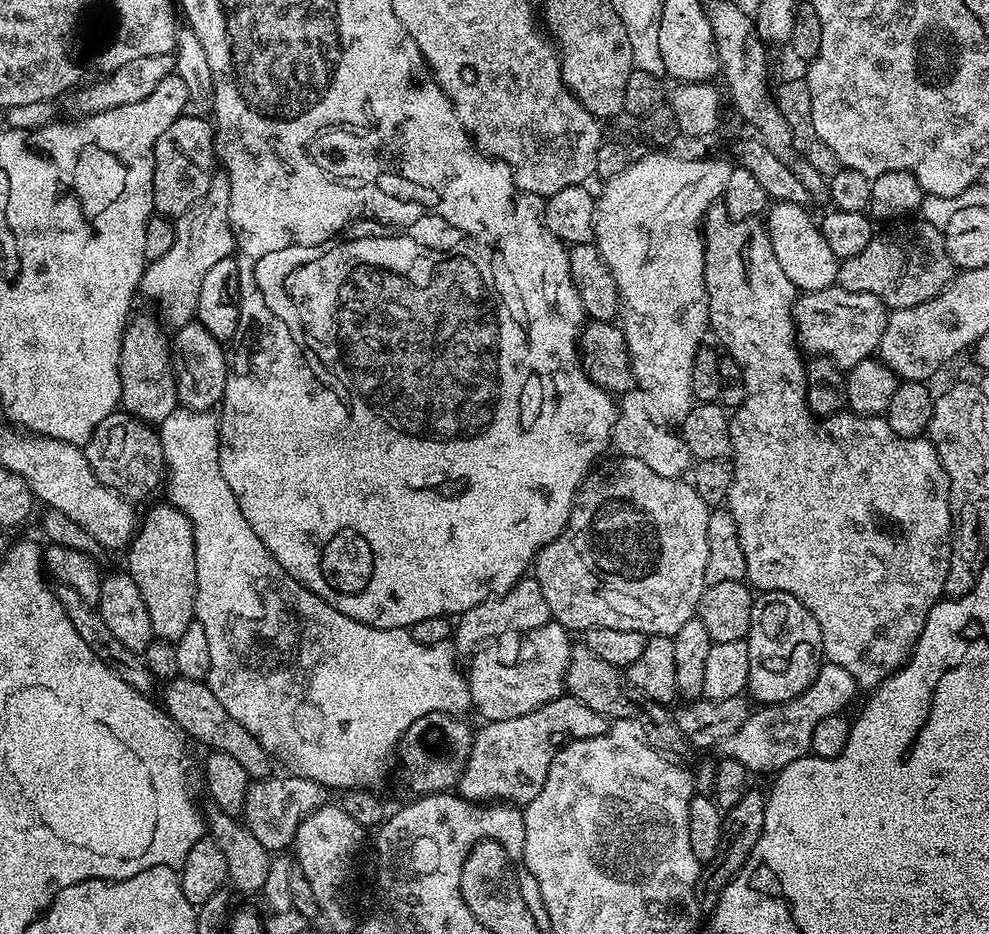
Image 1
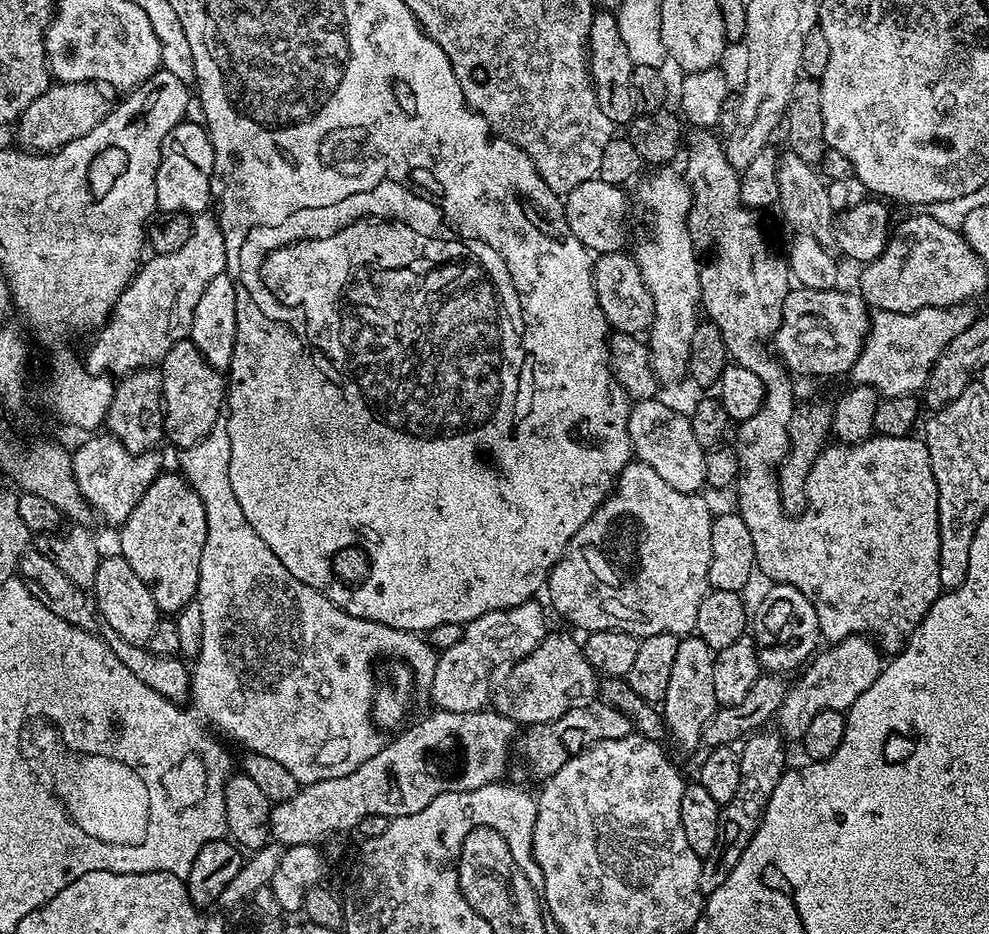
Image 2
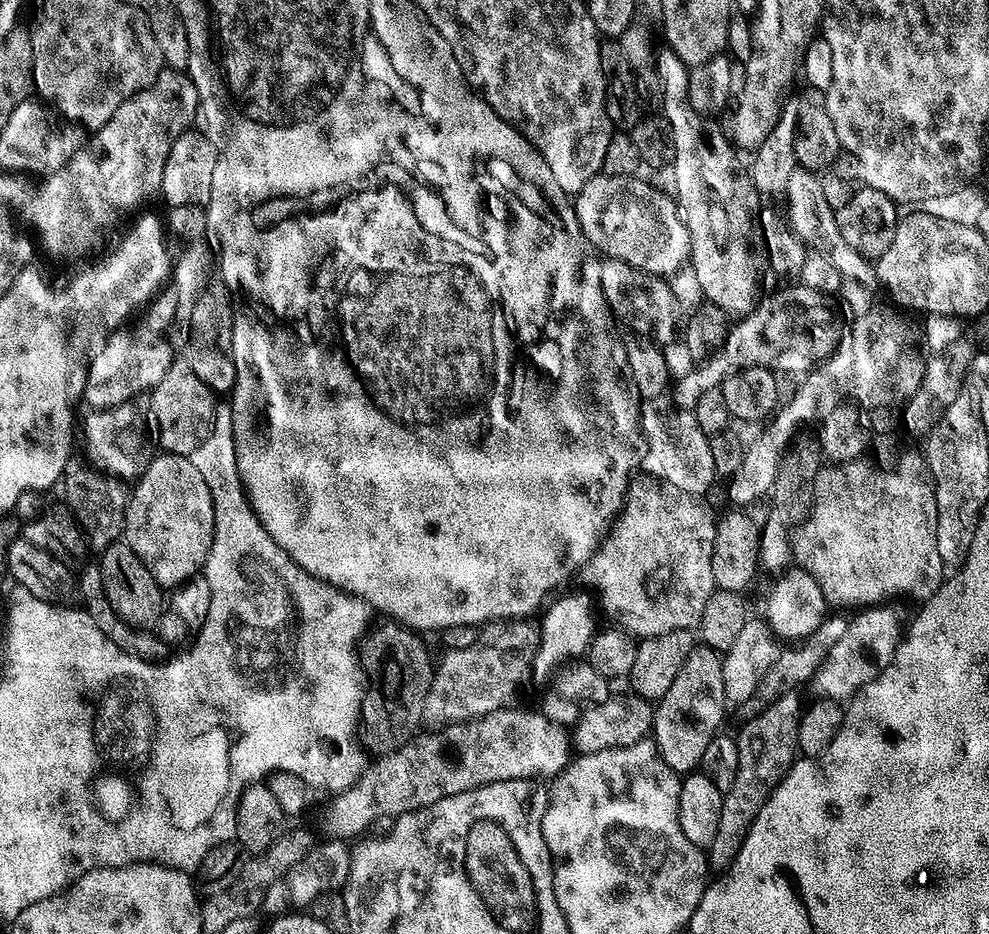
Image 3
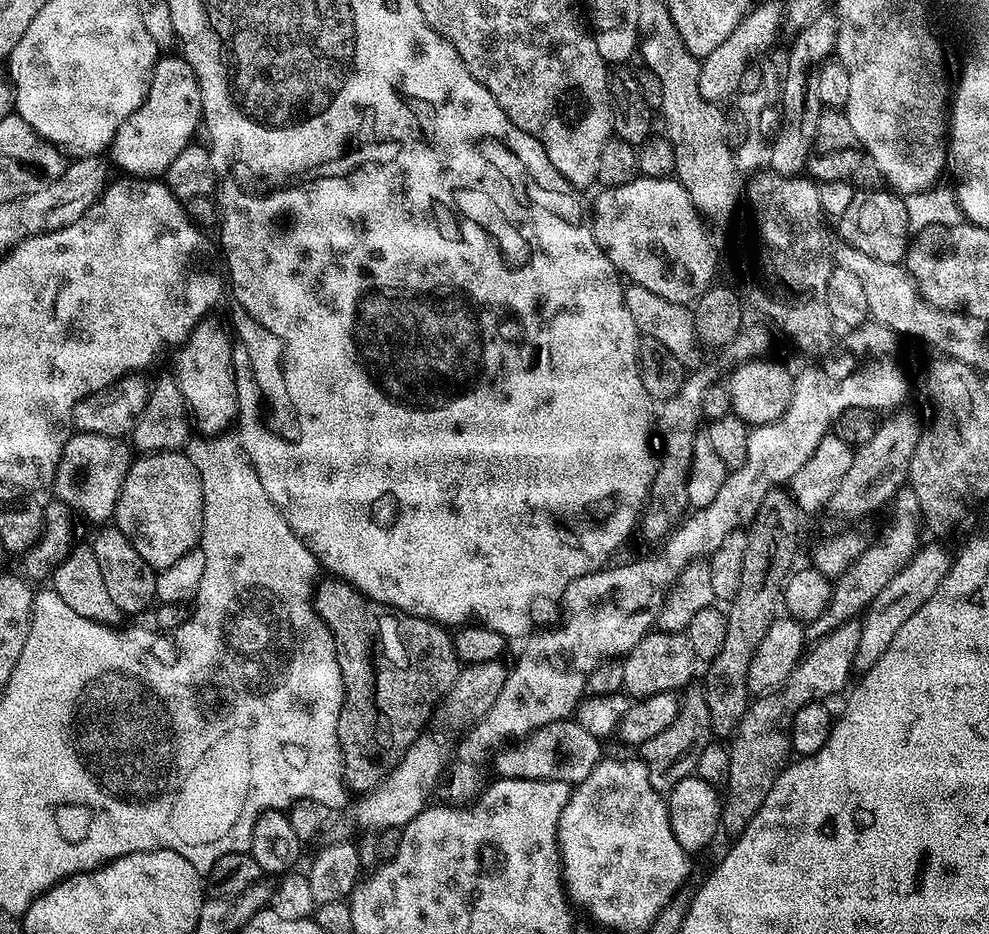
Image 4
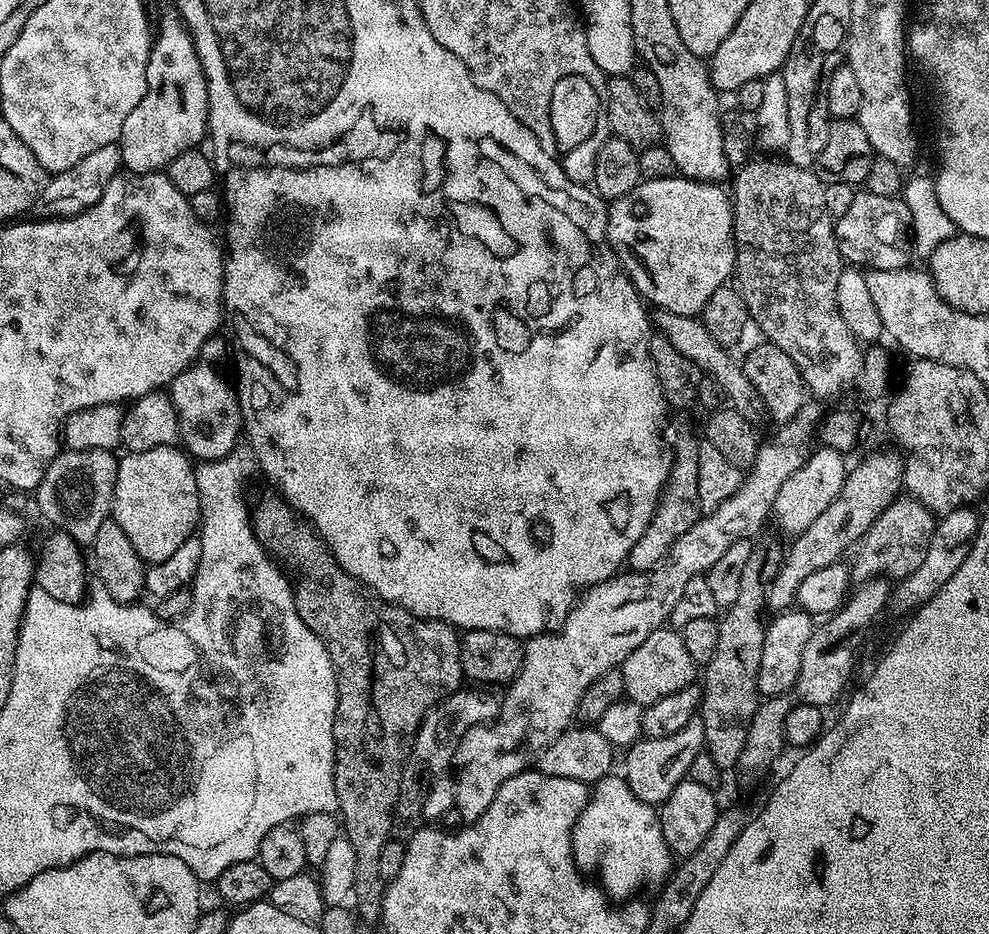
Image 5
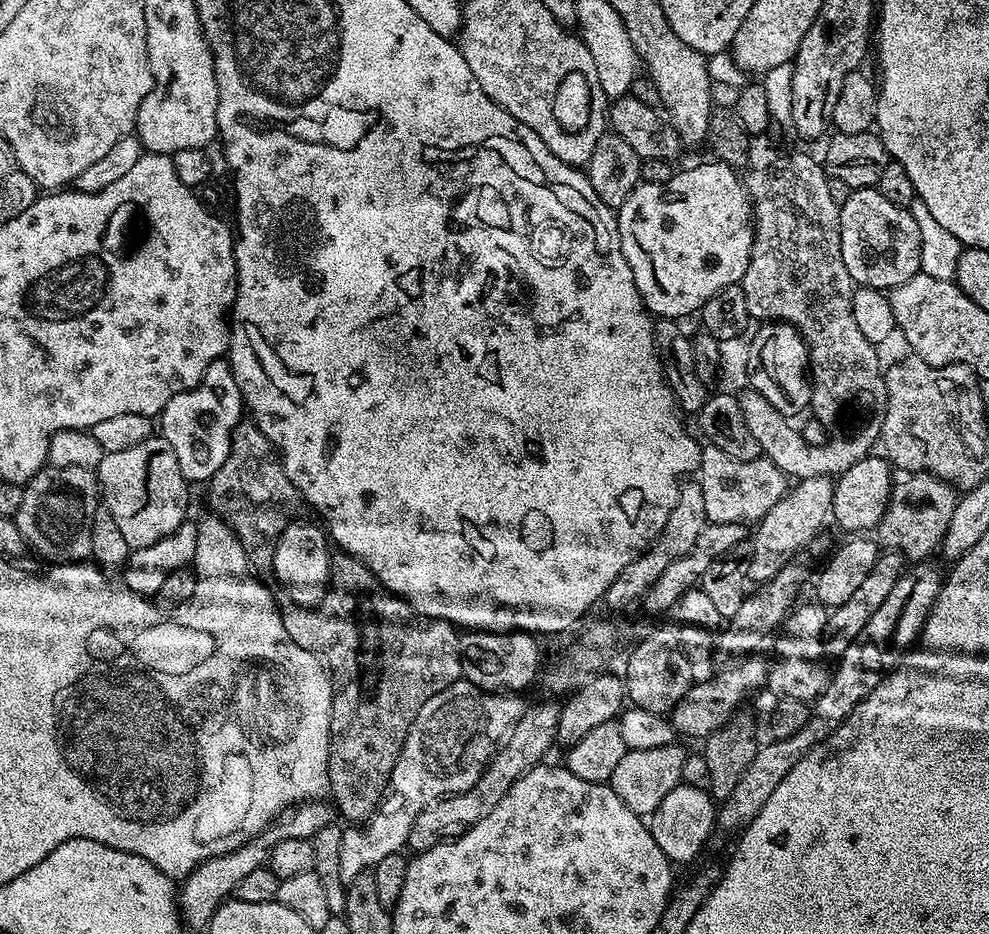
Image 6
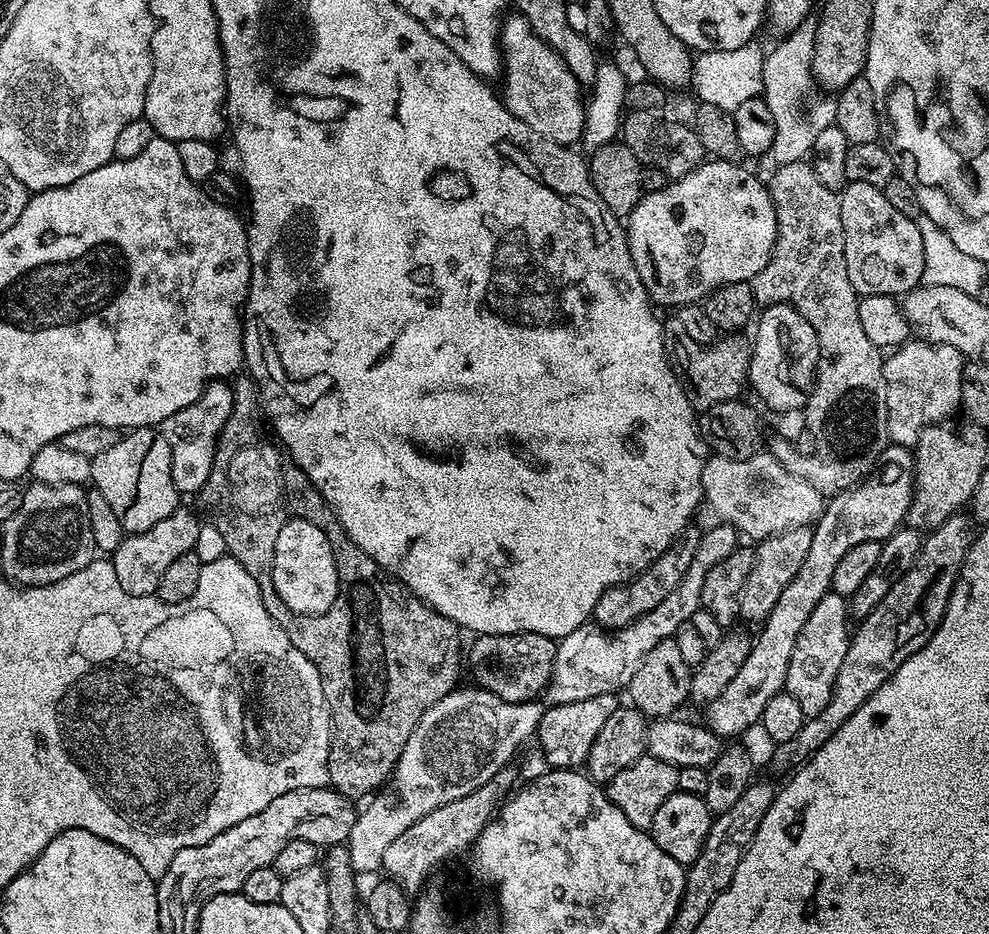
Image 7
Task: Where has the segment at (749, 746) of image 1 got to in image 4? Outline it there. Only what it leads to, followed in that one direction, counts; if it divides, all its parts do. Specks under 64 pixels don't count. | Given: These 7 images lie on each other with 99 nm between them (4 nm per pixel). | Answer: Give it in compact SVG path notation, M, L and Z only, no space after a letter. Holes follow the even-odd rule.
M925 543L912 557L911 562L902 570L898 570L898 574L894 574L890 582L886 582L882 594L878 594L878 598L874 598L867 612L863 613L858 648L852 662L853 669L857 673L868 672L870 666L874 666L874 662L878 662L882 654L886 654L886 646L890 646L894 634L902 630L902 622L907 622L927 602L930 594L934 594L934 590L942 586L942 578L946 578L950 567L950 556L944 553L944 548L940 545L943 543L932 543L936 544Z

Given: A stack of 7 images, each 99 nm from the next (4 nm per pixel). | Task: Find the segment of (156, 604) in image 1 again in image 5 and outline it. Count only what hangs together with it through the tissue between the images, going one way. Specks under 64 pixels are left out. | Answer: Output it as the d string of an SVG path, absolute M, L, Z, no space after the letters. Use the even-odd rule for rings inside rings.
M170 444L121 455L116 466L111 515L145 562L166 562L182 542L193 539L200 523L200 491L193 461Z

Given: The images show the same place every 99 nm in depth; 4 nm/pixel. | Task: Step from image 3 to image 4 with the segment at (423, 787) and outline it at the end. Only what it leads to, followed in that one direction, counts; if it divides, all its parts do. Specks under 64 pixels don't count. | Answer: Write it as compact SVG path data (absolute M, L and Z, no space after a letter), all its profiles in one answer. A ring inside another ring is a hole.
M575 719L550 722L519 742L509 743L499 749L495 753L495 775L506 780L561 780L575 786L581 784L586 774L590 774L590 770L600 763L600 744L596 735L576 723Z

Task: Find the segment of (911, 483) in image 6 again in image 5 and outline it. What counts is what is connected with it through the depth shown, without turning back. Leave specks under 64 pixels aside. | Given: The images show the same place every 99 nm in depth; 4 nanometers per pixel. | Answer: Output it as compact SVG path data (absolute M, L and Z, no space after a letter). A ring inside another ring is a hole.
M897 498L873 522L864 539L859 541L860 553L857 554L856 561L851 561L850 564L851 579L856 582L877 578L887 578L892 582L905 580L910 574L914 574L914 570L918 570L918 566L922 566L922 558L926 558L926 550L937 523L937 517L918 501Z

